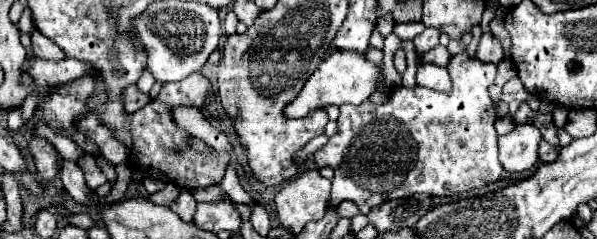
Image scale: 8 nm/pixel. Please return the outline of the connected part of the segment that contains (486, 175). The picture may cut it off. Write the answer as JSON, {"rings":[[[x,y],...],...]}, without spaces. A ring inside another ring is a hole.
{"rings":[[[458,53],[450,57],[446,69],[454,83],[450,93],[432,93],[430,89],[418,85],[398,87],[388,93],[388,101],[382,105],[364,101],[358,107],[340,107],[338,133],[314,153],[314,163],[318,167],[330,165],[334,169],[330,205],[354,201],[366,215],[372,207],[392,199],[404,199],[416,193],[430,193],[436,197],[456,195],[474,187],[496,183],[500,179],[504,169],[498,159],[498,135],[494,131],[496,109],[488,95],[488,87],[496,77],[496,65],[484,63],[478,57],[470,57],[468,53]]]}

